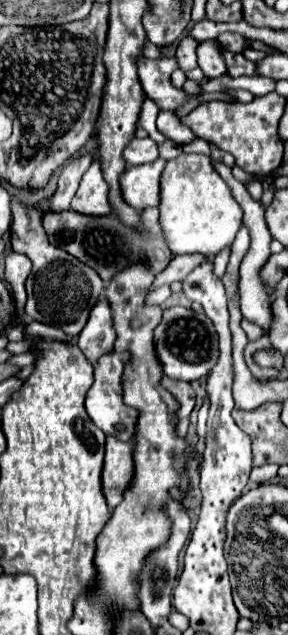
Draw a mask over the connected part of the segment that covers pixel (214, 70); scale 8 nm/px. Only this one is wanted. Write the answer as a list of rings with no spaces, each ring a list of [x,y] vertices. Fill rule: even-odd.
[[[206,39],[200,41],[196,47],[198,55],[198,65],[204,71],[206,77],[222,77],[226,75],[226,61],[224,61],[224,51],[216,39]]]

